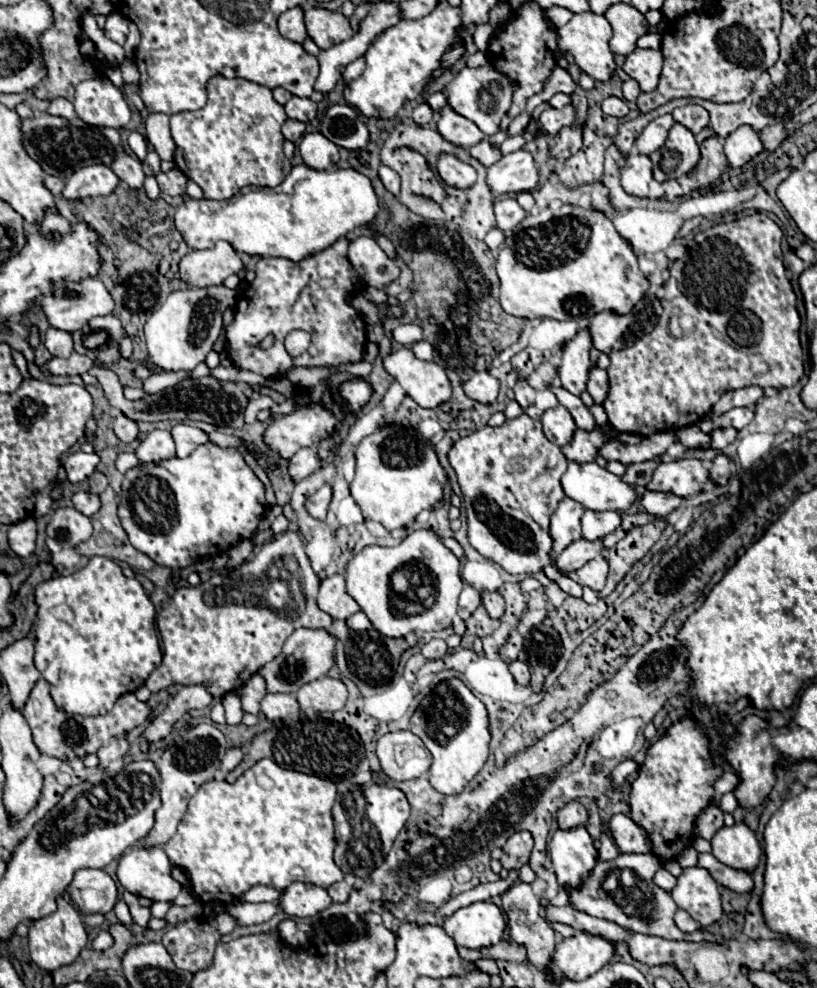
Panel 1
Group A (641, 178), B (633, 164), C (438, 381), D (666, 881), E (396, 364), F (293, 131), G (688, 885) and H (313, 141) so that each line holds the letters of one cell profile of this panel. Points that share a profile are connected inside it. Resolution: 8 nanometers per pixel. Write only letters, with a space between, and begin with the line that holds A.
A B
C E
D
F
G
H

